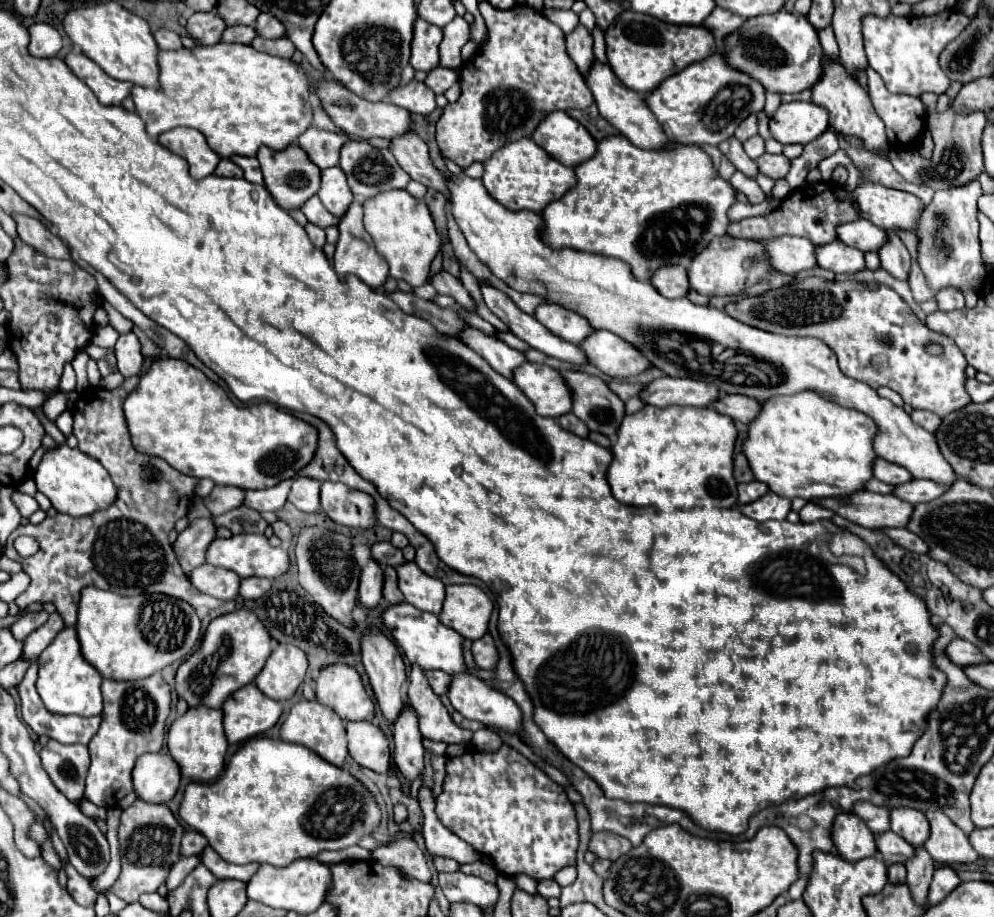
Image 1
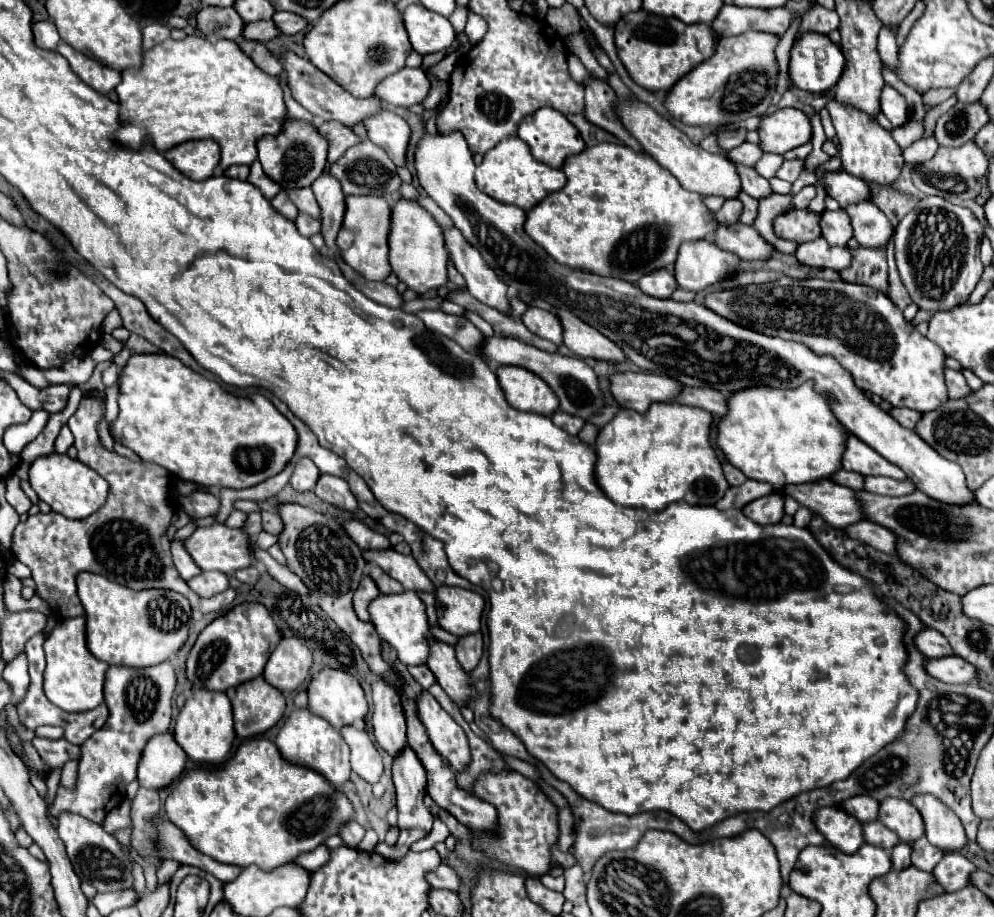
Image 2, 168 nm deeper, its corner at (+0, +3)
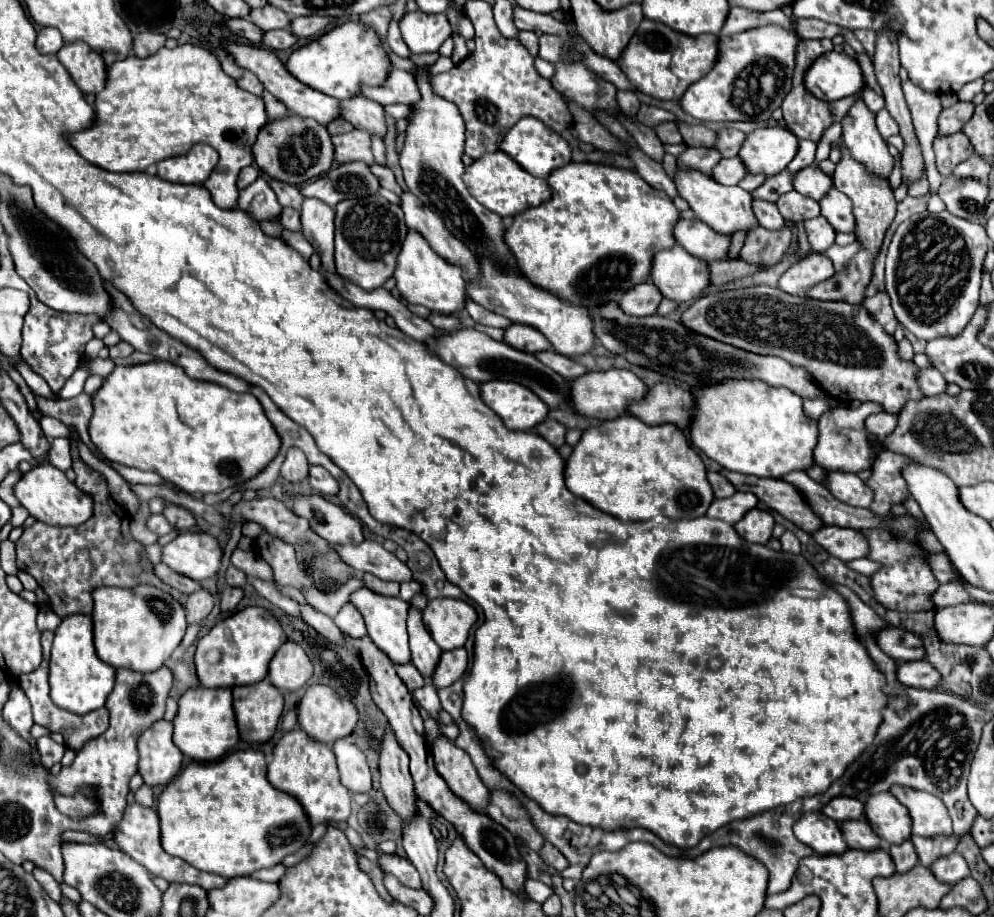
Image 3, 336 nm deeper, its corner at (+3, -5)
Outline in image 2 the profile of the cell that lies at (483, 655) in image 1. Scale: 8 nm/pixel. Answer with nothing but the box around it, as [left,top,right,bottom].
[456,632,482,672]

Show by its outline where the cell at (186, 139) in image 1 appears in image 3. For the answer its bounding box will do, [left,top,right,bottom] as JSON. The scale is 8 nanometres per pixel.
[157,144,219,184]

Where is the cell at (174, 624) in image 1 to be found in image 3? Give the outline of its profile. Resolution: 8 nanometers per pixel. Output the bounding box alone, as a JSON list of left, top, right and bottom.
[93,586,185,672]

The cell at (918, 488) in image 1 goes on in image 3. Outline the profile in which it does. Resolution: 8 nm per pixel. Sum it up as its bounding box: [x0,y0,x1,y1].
[827,472,873,506]

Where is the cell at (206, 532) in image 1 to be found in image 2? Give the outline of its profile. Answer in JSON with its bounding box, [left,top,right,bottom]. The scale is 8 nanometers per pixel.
[170,542,202,582]

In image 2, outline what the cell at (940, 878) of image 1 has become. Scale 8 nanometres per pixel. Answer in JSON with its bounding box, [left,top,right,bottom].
[934,852,976,892]

